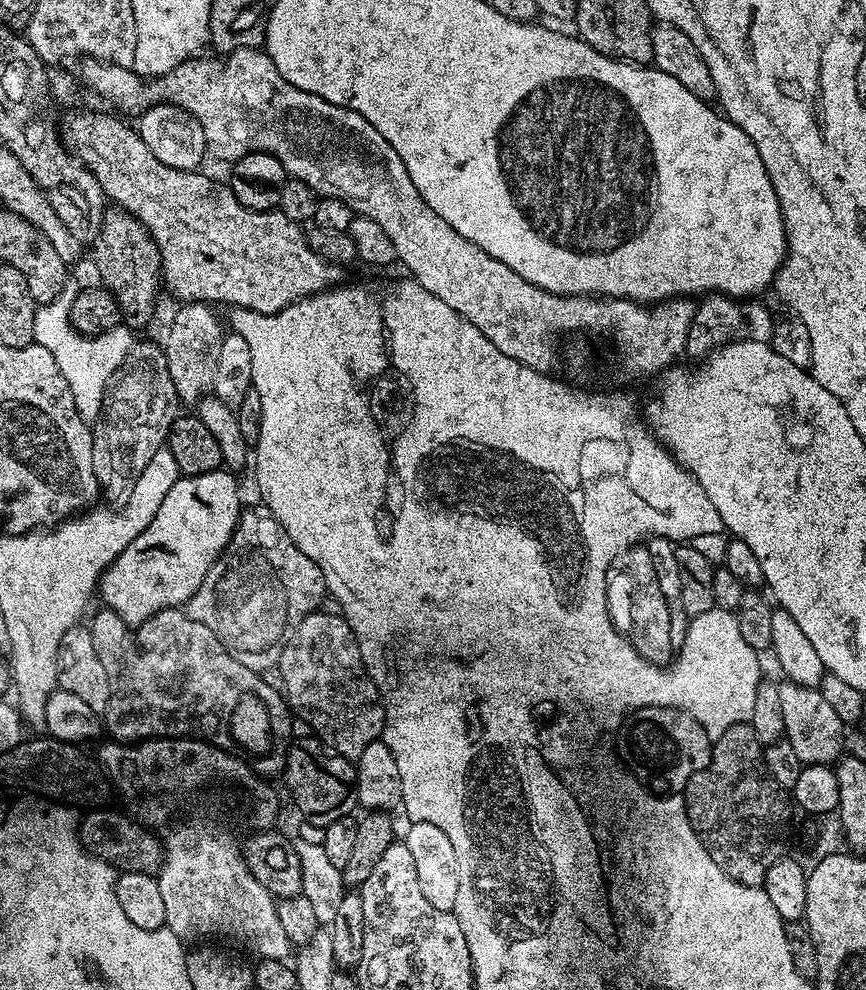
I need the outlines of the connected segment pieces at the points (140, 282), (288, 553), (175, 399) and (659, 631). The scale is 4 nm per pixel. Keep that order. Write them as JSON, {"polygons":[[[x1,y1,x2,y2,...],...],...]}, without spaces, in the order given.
{"polygons":[[[105,207,104,220,94,241,99,283,114,294,123,323,133,330,144,328,156,312,156,295,162,292,160,251,156,239,125,208]],[[256,502,253,508,245,507,241,511,228,545,210,566,201,585,186,601,186,611,190,619,210,626,210,630,214,630,216,637,233,653,248,657,268,652,272,647,275,649,289,635,290,629,300,623,302,617,321,607,320,599,325,599,325,596,322,570,318,570,316,563,306,558,298,546,294,546,290,534,286,534,278,518,274,518,274,514,263,503]],[[144,340,133,343,132,349,126,354,122,366,112,371,108,378,108,387,104,389,104,397,100,403,100,415,91,425,92,430,92,461,96,481,100,483,100,496,107,507,119,510,130,502,130,494,134,490,134,482,142,470,146,470,146,462,154,458,156,451,165,447,168,431,176,417,181,415,182,401,174,386,174,378,170,378,170,370,166,362,166,354,159,343,151,344]],[[647,547,629,548,623,553,622,559,615,565,614,571,608,577,608,613,612,619,612,625,631,642,634,650,638,650,642,658,646,658,651,664,667,666,674,659,674,644,672,648,674,629,670,622,670,614,673,610,673,605,662,594,662,586,658,586,658,573,654,570,654,562,650,558]]]}

